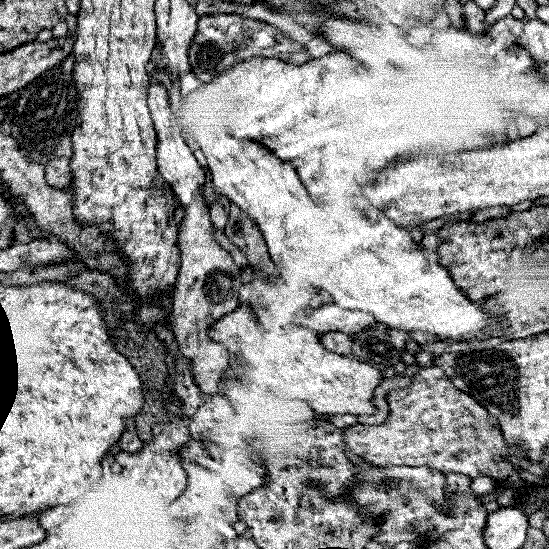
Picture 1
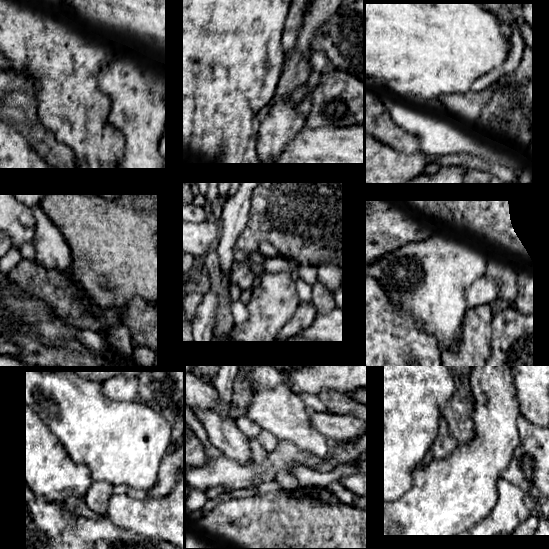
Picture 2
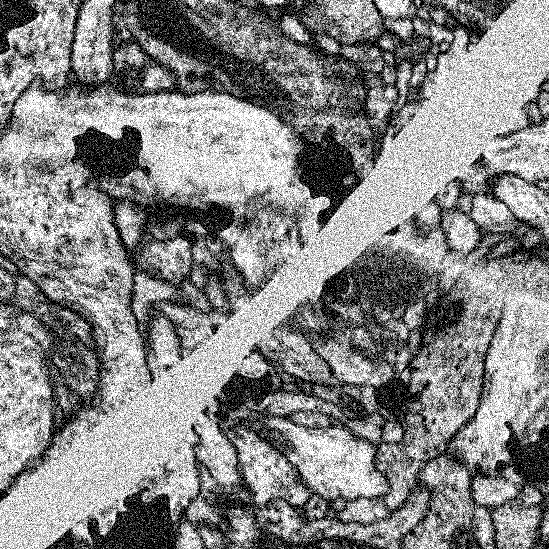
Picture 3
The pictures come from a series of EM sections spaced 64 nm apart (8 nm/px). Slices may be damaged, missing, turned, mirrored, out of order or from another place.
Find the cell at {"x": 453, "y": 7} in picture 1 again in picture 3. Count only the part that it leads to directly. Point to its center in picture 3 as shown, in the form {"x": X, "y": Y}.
{"x": 381, "y": 99}

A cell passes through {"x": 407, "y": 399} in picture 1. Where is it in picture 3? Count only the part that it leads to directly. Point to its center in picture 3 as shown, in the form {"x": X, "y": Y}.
{"x": 456, "y": 542}

